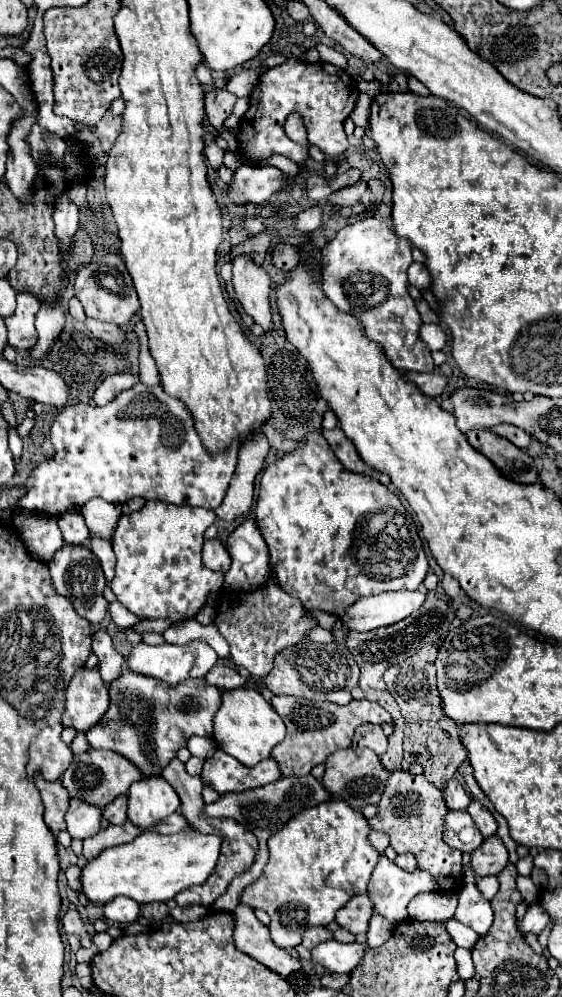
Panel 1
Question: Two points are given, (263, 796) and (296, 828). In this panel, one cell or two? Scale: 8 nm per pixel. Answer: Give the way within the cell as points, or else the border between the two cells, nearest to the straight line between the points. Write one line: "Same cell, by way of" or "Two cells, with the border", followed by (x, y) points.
Two cells, with the border (269, 857), (268, 840), (274, 834), (277, 834), (277, 831), (280, 831), (295, 815), (326, 802)

